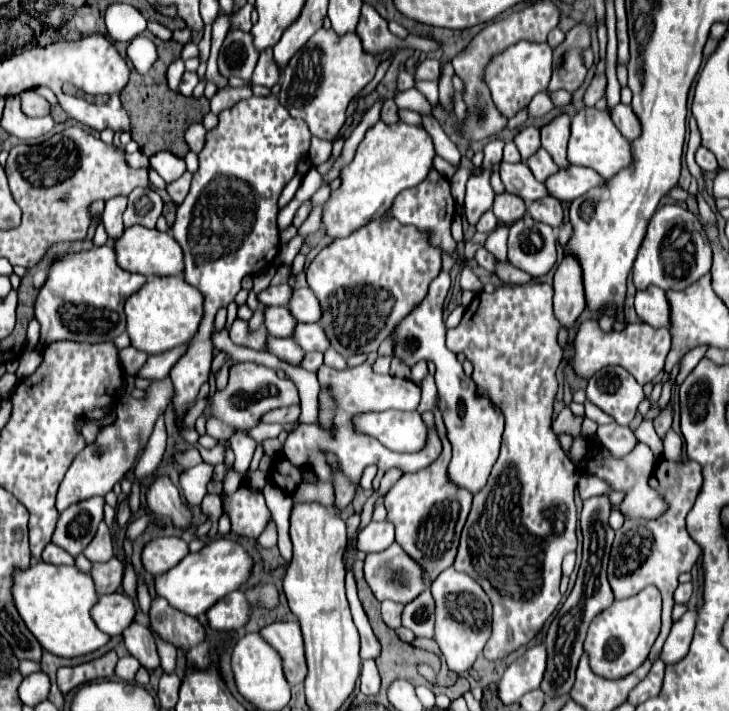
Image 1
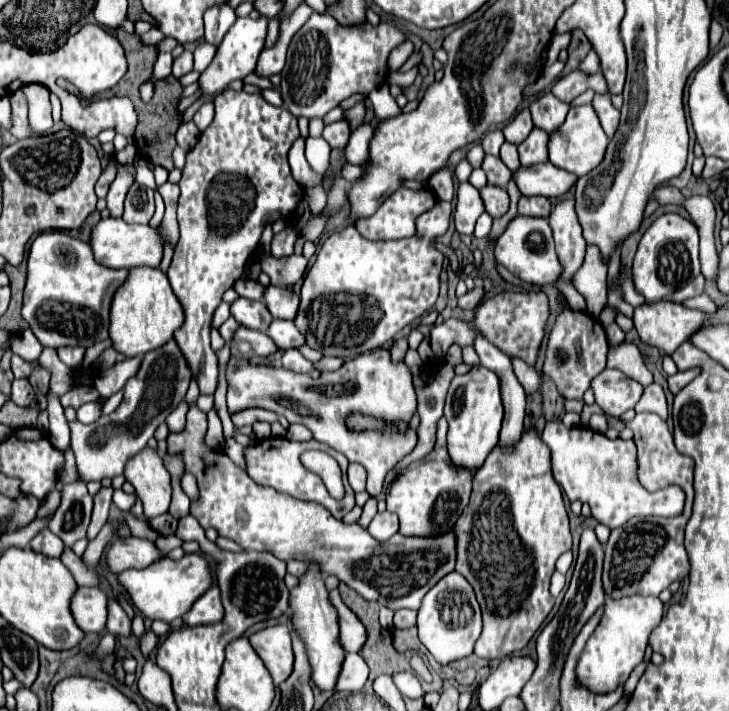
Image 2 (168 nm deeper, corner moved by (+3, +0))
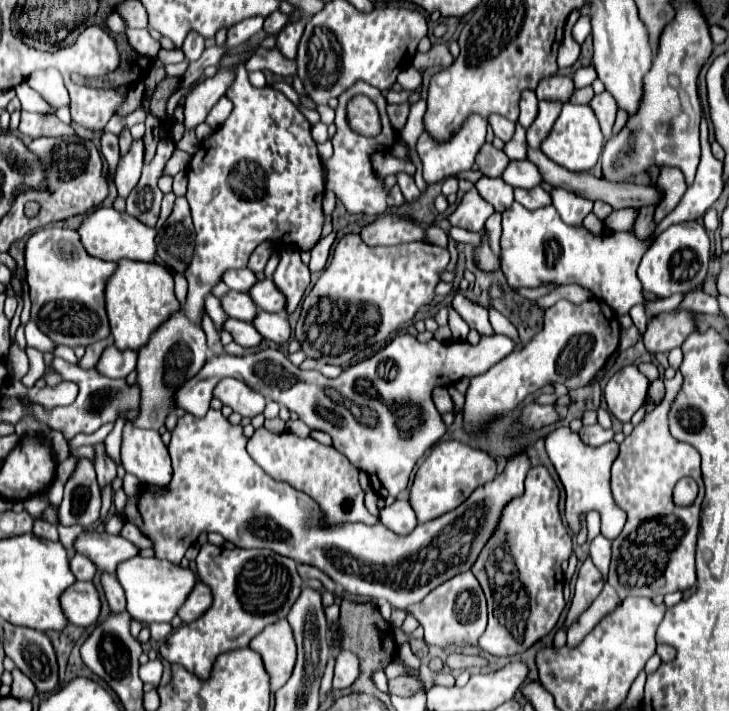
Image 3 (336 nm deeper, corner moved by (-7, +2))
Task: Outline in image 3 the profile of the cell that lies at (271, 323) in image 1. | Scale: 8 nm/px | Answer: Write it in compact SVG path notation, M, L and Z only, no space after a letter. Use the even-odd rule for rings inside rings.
M227 292L221 298L221 306L227 316L245 320L245 322L251 322L255 318L255 312L259 310L259 308L255 308L255 304L251 304L251 298L243 292Z

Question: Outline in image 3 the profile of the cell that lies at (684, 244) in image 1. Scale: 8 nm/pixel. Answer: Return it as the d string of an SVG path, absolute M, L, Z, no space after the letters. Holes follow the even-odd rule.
M681 222L669 226L653 240L649 250L643 254L637 276L647 292L657 294L659 298L667 298L675 292L689 292L699 282L703 282L707 274L707 262L709 262L709 236L705 228L699 222Z

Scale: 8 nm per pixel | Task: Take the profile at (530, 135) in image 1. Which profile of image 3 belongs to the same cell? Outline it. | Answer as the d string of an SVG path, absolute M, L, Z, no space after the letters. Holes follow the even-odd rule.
M523 90L521 92L519 108L521 108L519 124L523 124L525 128L529 128L531 122L535 120L535 116L537 116L537 98L535 98L535 92L533 90Z

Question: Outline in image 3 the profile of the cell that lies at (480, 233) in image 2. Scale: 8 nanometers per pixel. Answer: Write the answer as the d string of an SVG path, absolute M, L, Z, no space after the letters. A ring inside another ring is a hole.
M499 212L489 216L489 220L485 222L485 230L491 232L491 248L500 259L501 214Z

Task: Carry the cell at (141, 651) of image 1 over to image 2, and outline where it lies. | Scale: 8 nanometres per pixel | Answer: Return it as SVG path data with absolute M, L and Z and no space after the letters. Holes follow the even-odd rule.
M117 600L109 602L109 616L107 616L107 632L115 638L123 636L129 638L131 632L131 618L125 614L125 610L119 606Z

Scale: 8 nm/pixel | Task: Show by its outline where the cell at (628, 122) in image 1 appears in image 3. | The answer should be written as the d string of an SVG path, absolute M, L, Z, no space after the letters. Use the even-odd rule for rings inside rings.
M603 92L599 96L593 96L593 100L589 102L589 106L593 108L597 120L599 120L599 126L601 126L601 132L605 136L605 140L611 138L611 128L613 128L613 122L615 122L615 116L617 116L617 104L615 100L611 98L609 92Z

